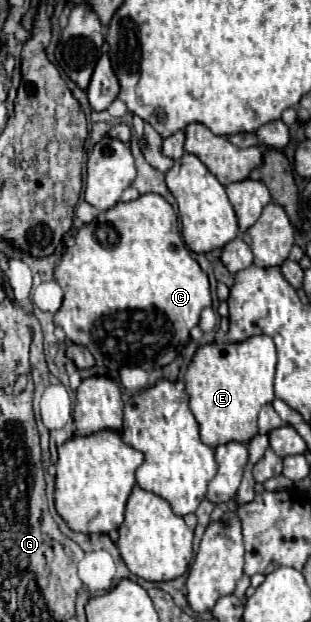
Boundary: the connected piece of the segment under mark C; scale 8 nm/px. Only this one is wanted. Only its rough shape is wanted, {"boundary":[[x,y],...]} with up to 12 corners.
{"boundary":[[160,195],[84,225],[54,325],[96,365],[172,363],[208,277]]}

